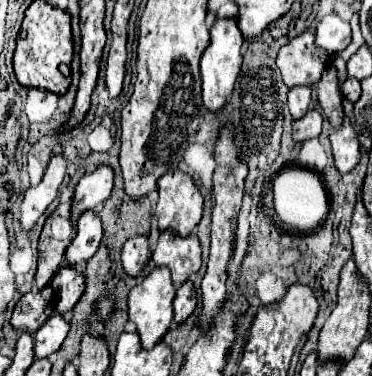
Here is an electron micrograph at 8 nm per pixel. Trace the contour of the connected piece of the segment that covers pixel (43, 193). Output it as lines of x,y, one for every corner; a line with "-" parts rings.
55,153
49,161
49,167
45,171
43,181
25,191
25,199
21,203
21,225
25,231
33,229
37,219
45,213
45,209
57,197
57,193
59,193
57,189
65,177
65,171
67,171
65,157
61,153

